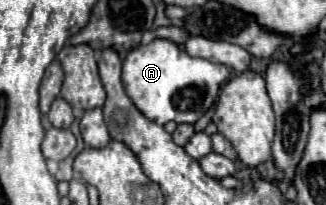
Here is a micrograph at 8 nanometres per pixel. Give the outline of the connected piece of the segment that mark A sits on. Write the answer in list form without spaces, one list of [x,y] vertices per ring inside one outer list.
[[[165,38],[133,48],[123,60],[123,86],[133,104],[157,124],[195,124],[219,98],[221,84],[229,80],[225,64],[213,64],[205,58],[193,58]]]

